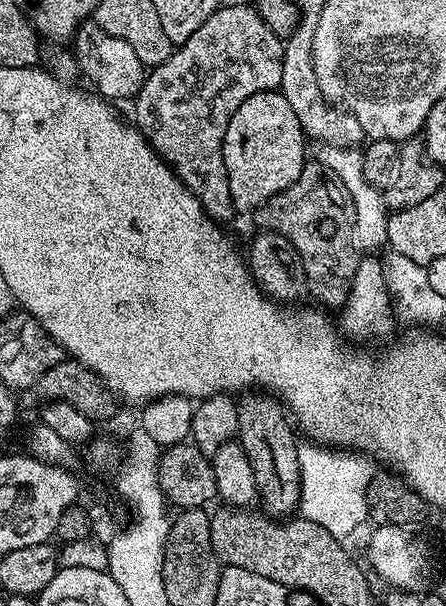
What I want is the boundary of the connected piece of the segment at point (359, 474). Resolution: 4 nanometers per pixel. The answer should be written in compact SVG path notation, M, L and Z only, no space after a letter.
M300 443L298 450L299 481L302 496L300 515L325 528L334 538L347 540L368 519L369 480L375 471L372 459L358 451L330 450L318 443Z

